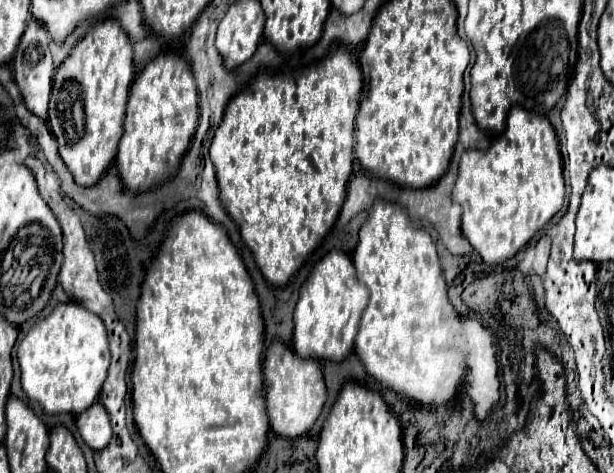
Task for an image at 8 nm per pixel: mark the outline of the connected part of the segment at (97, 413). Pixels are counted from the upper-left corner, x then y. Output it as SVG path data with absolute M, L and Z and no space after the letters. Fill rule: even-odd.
M94 403L82 415L78 415L76 425L78 425L82 439L92 451L104 449L112 439L110 417L106 415L106 409L102 407L102 403Z

